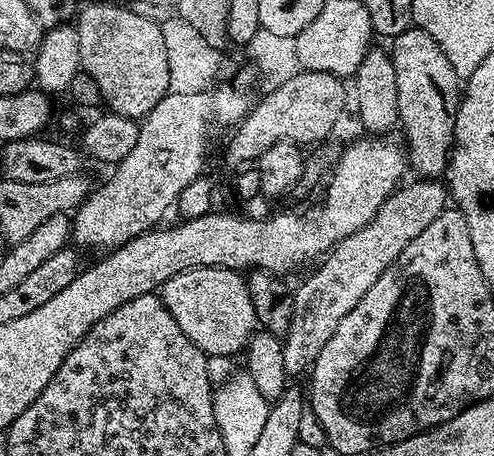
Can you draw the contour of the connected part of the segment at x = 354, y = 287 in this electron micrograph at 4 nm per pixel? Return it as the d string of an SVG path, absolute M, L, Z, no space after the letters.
M407 181L399 185L380 206L380 212L364 228L360 228L360 232L352 232L352 236L337 242L329 254L309 271L311 274L299 284L298 291L293 291L291 324L282 341L287 375L305 375L314 369L316 356L320 356L324 344L332 340L340 320L344 320L344 316L348 316L360 300L364 300L368 288L384 276L400 252L404 252L404 248L408 248L408 244L412 244L412 240L416 240L416 236L420 236L420 232L424 232L436 216L447 210L448 190L441 181L414 181L418 182Z

